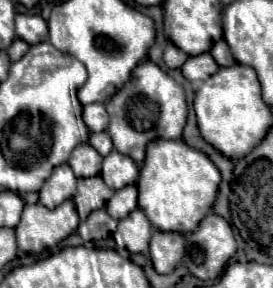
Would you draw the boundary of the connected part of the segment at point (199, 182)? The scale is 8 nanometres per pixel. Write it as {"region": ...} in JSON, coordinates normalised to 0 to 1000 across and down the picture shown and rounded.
{"region":[[[564,483],[542,497],[535,559],[498,628],[505,719],[542,747],[542,767],[586,802],[696,809],[733,760],[777,726],[806,642],[806,594],[755,531],[703,517],[667,483]]]}

